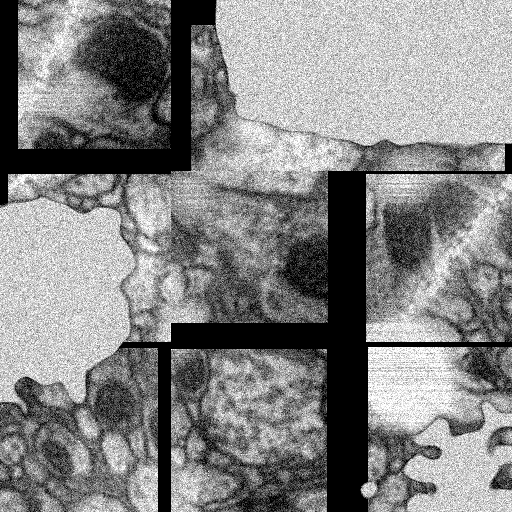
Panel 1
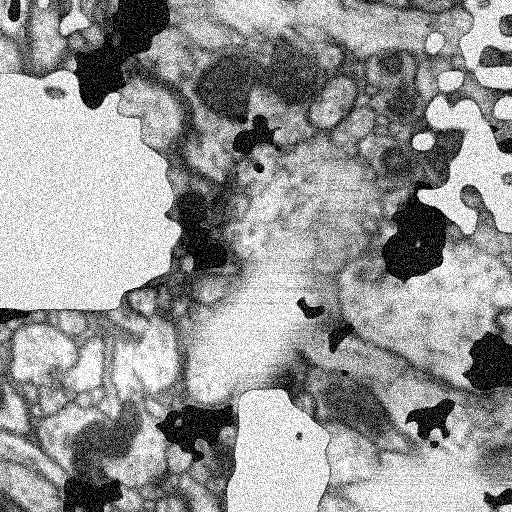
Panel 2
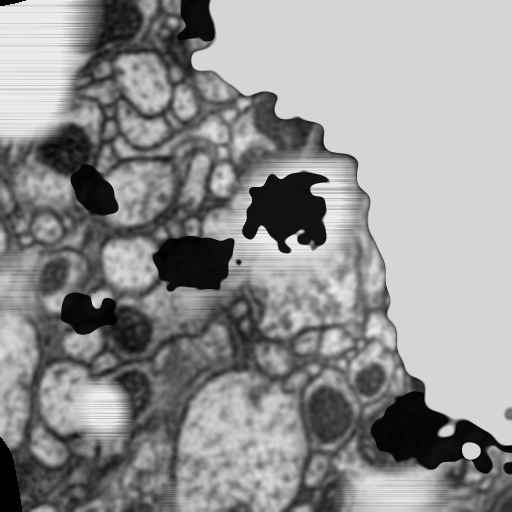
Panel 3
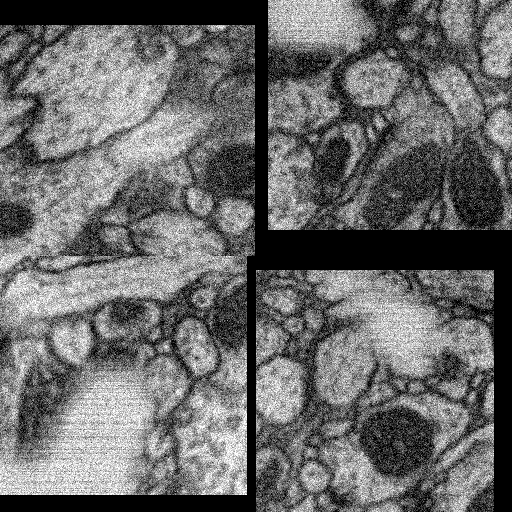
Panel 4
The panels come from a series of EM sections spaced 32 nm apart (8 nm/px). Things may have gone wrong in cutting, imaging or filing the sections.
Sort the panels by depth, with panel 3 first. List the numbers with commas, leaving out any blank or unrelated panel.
3, 1, 2, 4

